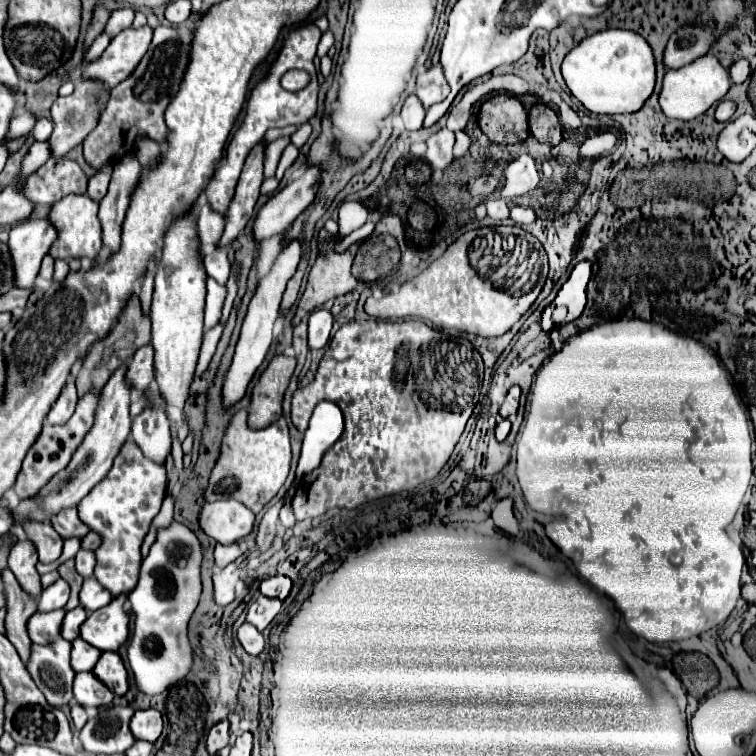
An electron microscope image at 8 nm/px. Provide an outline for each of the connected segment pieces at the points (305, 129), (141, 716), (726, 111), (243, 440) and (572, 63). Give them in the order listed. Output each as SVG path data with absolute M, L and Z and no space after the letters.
M304 123L304 125L300 125L300 127L298 127L298 129L292 133L292 143L294 143L296 147L302 147L302 145L308 141L310 133L312 133L312 127L310 127L310 123Z
M140 709L130 721L130 729L136 739L154 743L162 733L162 715L156 709Z
M724 99L724 101L720 101L718 107L716 107L716 119L718 119L718 121L730 121L730 117L734 115L734 111L736 111L736 103Z
M242 409L232 417L232 423L222 439L220 457L208 481L206 501L218 501L230 497L244 503L250 511L260 513L262 507L270 503L270 499L284 485L290 471L290 459L292 453L290 453L290 435L286 419L280 417L270 427L254 431L246 425L246 411Z
M608 29L586 37L562 63L562 77L572 95L596 115L634 113L652 95L656 67L650 45L634 31Z

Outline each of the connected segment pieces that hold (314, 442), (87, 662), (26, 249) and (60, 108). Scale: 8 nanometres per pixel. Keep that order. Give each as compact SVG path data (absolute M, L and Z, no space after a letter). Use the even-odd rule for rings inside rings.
M320 401L312 413L310 427L304 433L302 455L296 469L298 481L320 465L324 453L340 439L342 431L344 431L344 417L338 405L332 401Z
M78 637L76 641L72 641L72 669L76 673L80 673L80 671L92 671L94 665L96 665L96 661L100 659L100 655L102 653L96 647L88 645L84 639Z
M24 219L10 229L10 251L14 259L16 287L32 287L40 271L40 261L58 237L58 229L44 219Z
M80 81L74 89L72 95L68 97L58 97L52 105L52 121L54 121L54 131L48 139L52 147L52 155L66 155L70 149L80 145L88 133L98 125L100 113L104 111L104 105L108 105L108 95L110 89L108 85L100 85L100 81ZM100 97L104 97L104 105L100 105Z

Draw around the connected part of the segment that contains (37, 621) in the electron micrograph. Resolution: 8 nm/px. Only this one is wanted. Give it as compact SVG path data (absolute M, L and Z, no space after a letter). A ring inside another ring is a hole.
M64 609L50 613L34 613L28 621L28 635L36 645L50 645L60 635Z

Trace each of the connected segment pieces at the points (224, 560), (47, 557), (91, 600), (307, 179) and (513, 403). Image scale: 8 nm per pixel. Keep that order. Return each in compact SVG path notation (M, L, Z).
M218 543L216 549L214 549L214 559L216 559L216 565L218 567L226 567L228 563L234 561L234 557L238 557L240 553L244 553L244 545L222 545Z
M32 521L32 525L20 525L26 533L26 539L36 545L40 563L52 563L62 555L62 537L54 531L52 525L40 525L40 521Z
M90 577L90 579L84 579L84 585L82 585L82 591L80 591L80 605L92 613L104 605L108 605L112 601L112 593L108 593L108 589L104 589L96 577Z
M310 167L300 179L270 197L270 201L258 211L258 217L254 219L252 237L256 247L292 225L292 221L314 201L318 181L318 167Z
M518 385L511 387L499 409L499 414L502 418L508 418L510 415L516 413L519 407L520 396L521 388Z

